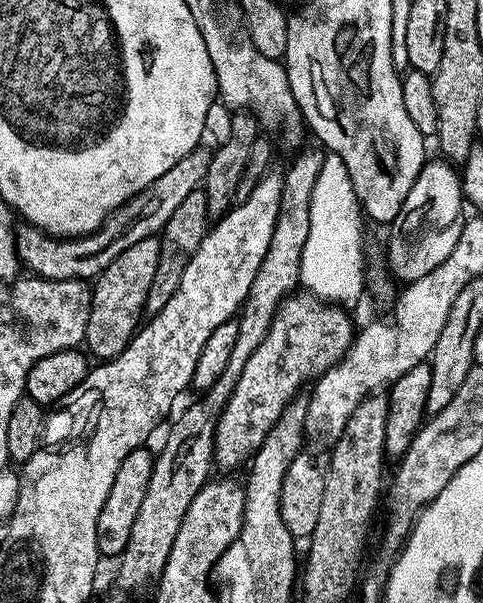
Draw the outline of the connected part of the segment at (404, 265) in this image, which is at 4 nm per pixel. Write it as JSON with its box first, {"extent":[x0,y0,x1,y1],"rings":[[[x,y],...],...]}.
{"extent":[387,160,465,283],"rings":[[[427,160],[423,163],[413,188],[405,197],[403,211],[396,216],[395,221],[390,223],[389,226],[389,230],[391,230],[391,239],[387,242],[387,258],[391,261],[389,270],[394,277],[396,274],[397,277],[403,278],[404,283],[413,282],[416,278],[425,276],[425,272],[433,272],[433,268],[437,268],[437,264],[441,264],[441,260],[445,260],[445,256],[449,256],[449,252],[453,252],[453,248],[457,248],[457,240],[463,231],[465,186],[461,181],[460,171],[458,174],[455,171],[458,169],[446,160],[438,161]]]}

